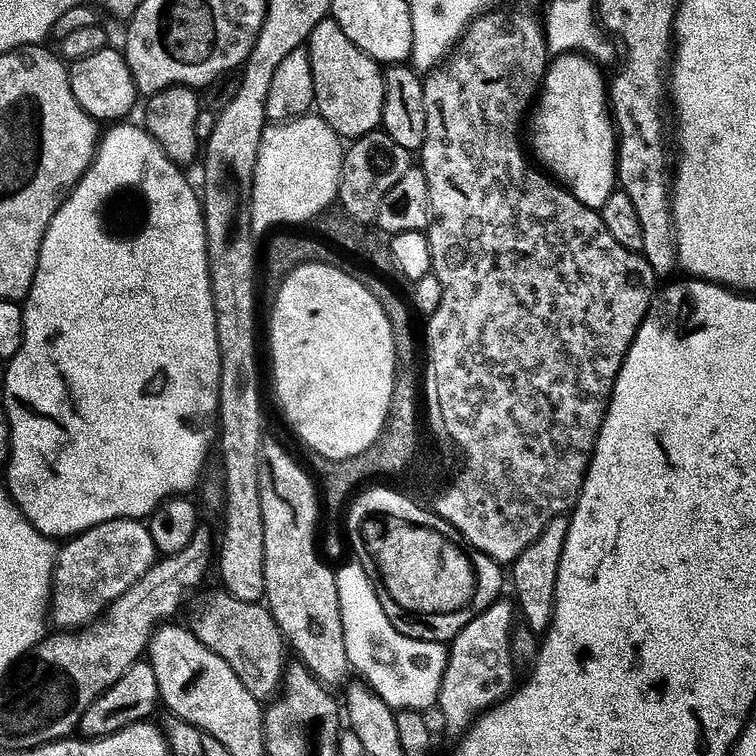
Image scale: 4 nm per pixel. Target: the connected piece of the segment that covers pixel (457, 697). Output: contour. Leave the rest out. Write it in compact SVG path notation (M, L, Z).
M497 600L451 641L448 669L440 687L438 712L444 715L445 722L457 734L471 728L488 709L503 704L514 691L512 623L518 620L518 612L511 603L508 605L506 600Z

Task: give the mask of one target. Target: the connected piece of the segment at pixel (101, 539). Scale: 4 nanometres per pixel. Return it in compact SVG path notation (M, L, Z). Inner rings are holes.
M111 520L80 536L73 536L59 549L56 558L50 601L51 623L57 624L60 630L79 630L95 625L118 598L157 564L158 553L147 523Z

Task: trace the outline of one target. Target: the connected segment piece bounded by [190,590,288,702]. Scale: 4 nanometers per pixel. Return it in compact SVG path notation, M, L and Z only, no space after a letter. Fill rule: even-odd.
M217 590L217 592L208 595L199 604L192 616L190 630L203 645L206 645L208 649L218 654L223 661L227 662L227 665L234 670L234 674L238 676L243 686L246 687L246 690L249 690L250 694L253 694L256 700L261 702L267 701L272 698L270 696L275 691L277 693L281 689L284 673L288 665L288 658L286 658L288 646L285 636L267 605L260 602L242 602L226 591Z

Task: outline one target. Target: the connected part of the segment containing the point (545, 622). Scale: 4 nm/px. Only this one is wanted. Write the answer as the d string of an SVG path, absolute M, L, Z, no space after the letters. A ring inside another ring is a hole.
M559 516L546 526L540 535L527 550L519 556L516 563L510 568L510 584L516 587L516 600L519 615L528 623L528 628L537 634L548 631L554 618L556 605L556 587L558 586L558 566L562 562L562 550L566 550L568 537L568 516Z

